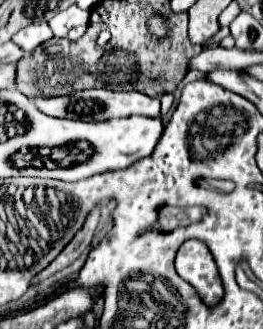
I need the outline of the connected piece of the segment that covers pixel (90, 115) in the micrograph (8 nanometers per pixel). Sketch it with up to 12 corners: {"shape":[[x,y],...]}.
{"shape":[[81,90],[35,98],[57,118],[103,122],[161,116],[157,98],[141,92]]}

